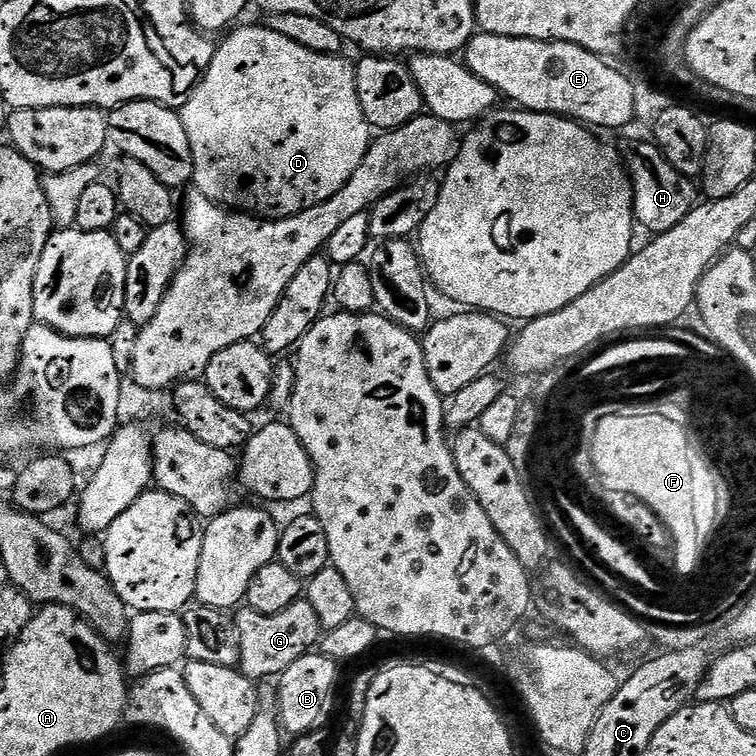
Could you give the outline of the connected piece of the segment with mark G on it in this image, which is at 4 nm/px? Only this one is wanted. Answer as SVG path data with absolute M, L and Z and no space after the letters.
M307 598L296 600L278 614L258 614L258 610L241 607L235 613L234 623L240 645L240 673L257 682L268 682L271 676L279 678L298 658L313 651L322 639L318 610L310 606Z

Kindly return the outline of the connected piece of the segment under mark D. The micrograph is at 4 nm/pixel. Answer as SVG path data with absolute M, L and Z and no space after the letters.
M260 26L256 36L219 41L210 66L179 109L186 138L190 138L195 179L216 184L215 195L221 201L264 218L293 216L338 194L374 139L358 102L353 61L344 59L343 55L314 54L266 26Z

